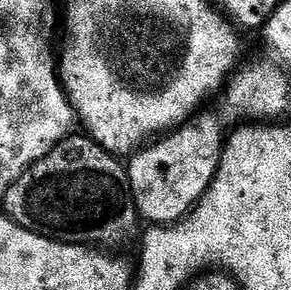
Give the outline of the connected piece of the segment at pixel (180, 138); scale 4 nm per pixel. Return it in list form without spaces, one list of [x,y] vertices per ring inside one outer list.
[[[200,113],[183,127],[157,138],[151,145],[135,152],[127,164],[128,184],[132,187],[132,193],[136,201],[136,210],[141,216],[149,219],[152,225],[167,225],[183,219],[197,203],[205,191],[208,190],[216,170],[220,164],[220,152],[223,151],[226,142],[226,130],[224,123],[216,115],[204,115]]]

